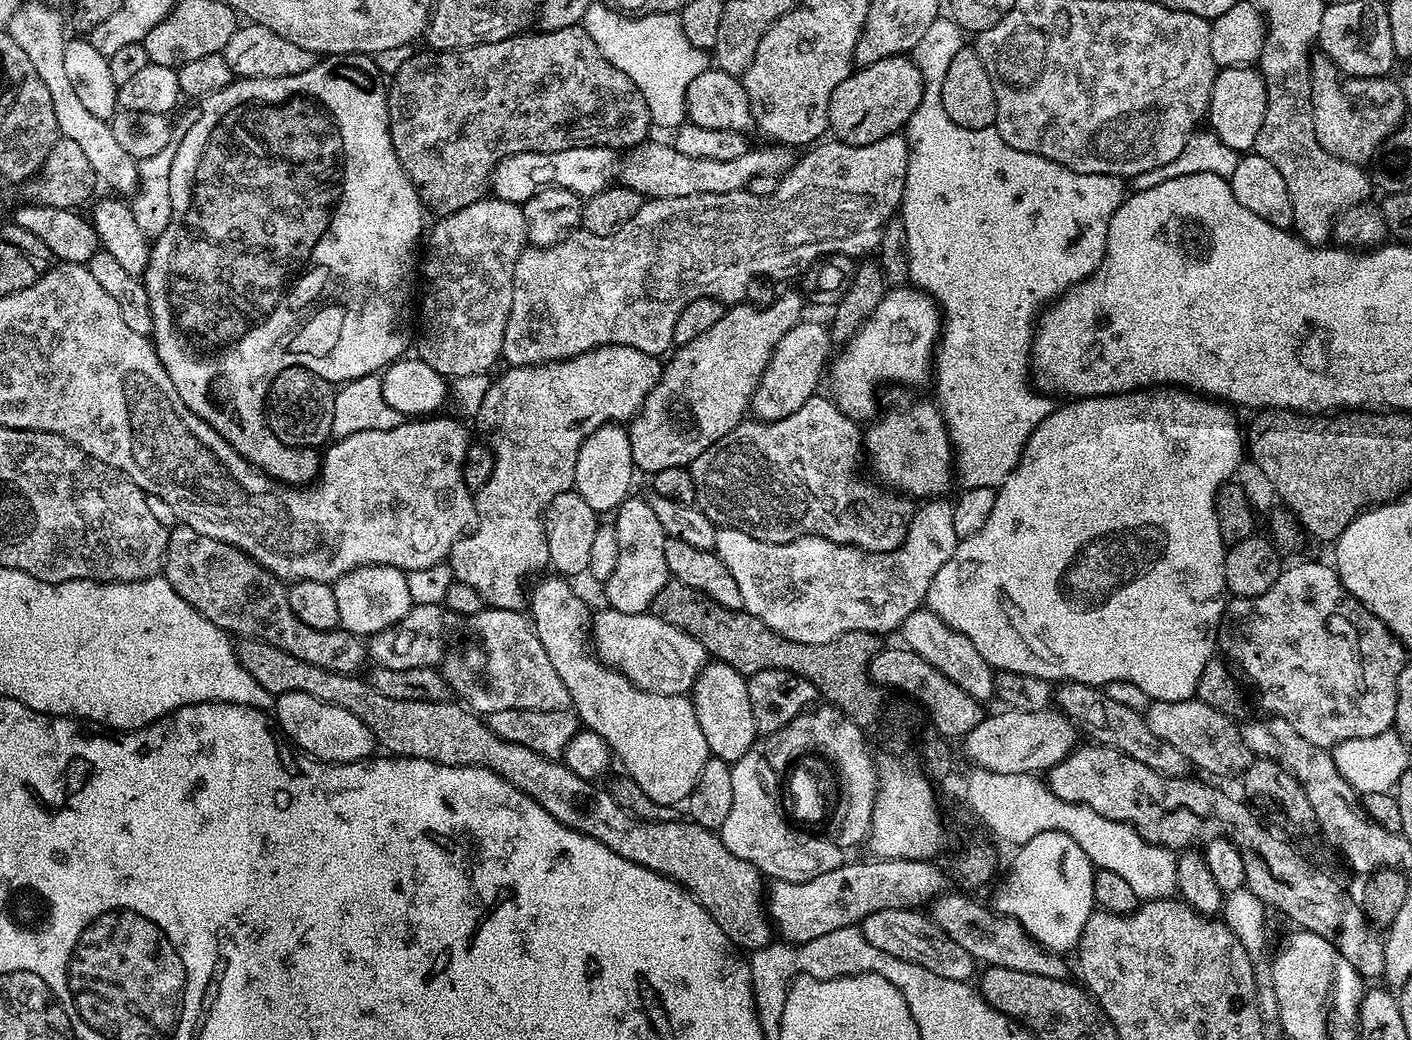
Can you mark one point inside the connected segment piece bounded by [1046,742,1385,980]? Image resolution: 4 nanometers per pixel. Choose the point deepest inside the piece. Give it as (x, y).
(1177, 812)

